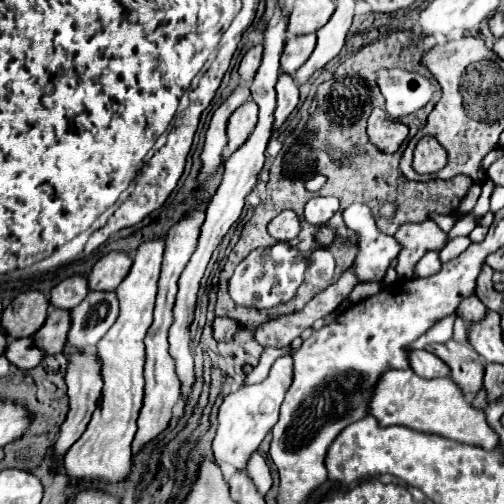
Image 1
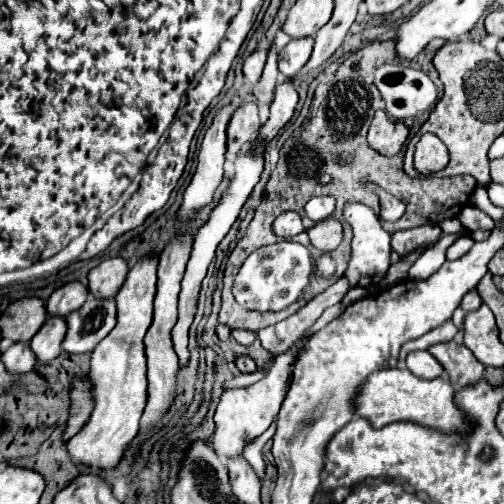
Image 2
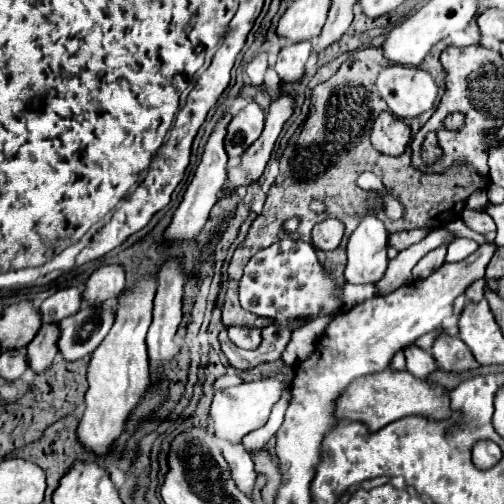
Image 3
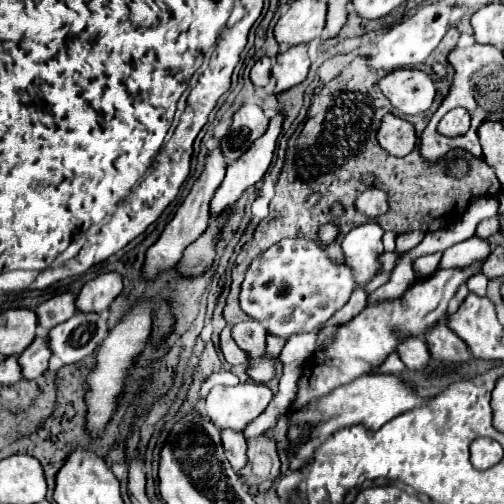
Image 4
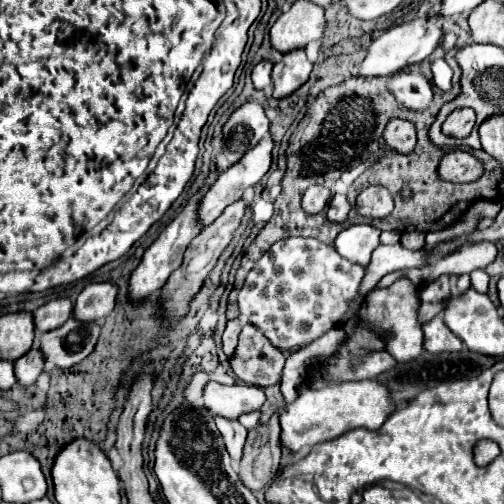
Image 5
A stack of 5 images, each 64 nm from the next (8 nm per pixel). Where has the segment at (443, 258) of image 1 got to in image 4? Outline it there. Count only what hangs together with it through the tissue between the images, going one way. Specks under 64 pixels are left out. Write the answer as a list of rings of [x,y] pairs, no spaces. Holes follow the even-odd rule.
[[[472,236],[472,238],[464,240],[464,242],[458,242],[458,244],[450,246],[444,252],[444,258],[450,260],[450,264],[454,260],[456,268],[464,268],[464,264],[470,266],[472,260],[476,262],[478,258],[488,258],[490,252],[492,252],[492,246],[486,240],[482,240],[478,236]]]

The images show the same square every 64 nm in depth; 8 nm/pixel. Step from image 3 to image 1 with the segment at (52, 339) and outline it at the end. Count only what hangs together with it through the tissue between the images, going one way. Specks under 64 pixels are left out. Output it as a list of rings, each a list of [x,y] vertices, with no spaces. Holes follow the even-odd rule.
[[[52,308],[44,326],[34,334],[36,346],[40,346],[46,354],[62,352],[68,338],[68,328],[72,326],[72,320],[68,320],[68,312],[64,308]]]

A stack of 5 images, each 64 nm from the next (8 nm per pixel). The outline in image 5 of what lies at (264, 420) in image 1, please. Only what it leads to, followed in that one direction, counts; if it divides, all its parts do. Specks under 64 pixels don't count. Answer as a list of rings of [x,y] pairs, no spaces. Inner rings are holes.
[[[210,382],[204,388],[204,406],[214,416],[224,416],[226,420],[238,420],[242,414],[258,412],[264,402],[264,390],[250,384],[238,382],[234,386],[224,386],[218,382]]]

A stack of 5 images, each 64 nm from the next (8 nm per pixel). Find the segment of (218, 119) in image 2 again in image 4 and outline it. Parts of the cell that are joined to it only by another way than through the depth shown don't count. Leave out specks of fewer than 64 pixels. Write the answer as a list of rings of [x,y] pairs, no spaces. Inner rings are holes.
[[[220,148],[210,150],[210,154],[206,156],[204,162],[204,170],[200,174],[200,178],[194,182],[192,190],[188,192],[186,200],[180,204],[180,208],[176,210],[176,216],[166,224],[164,232],[160,234],[158,242],[146,252],[146,264],[144,264],[144,276],[150,280],[154,276],[158,276],[164,270],[170,270],[176,266],[176,262],[182,258],[182,252],[188,244],[192,244],[196,238],[200,238],[204,234],[204,228],[208,228],[212,216],[210,216],[210,200],[212,200],[212,192],[216,192],[216,188],[222,184],[224,180],[224,172],[226,172],[226,160],[222,156]]]

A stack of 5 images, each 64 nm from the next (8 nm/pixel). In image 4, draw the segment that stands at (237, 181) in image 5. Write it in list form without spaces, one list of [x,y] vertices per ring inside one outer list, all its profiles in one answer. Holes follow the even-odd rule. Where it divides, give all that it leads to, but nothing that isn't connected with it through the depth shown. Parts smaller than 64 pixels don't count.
[[[278,112],[270,120],[268,130],[252,144],[252,148],[248,148],[236,162],[232,162],[226,168],[226,178],[210,202],[214,216],[218,216],[228,204],[236,202],[246,188],[262,180],[262,176],[266,174],[272,162],[276,140],[282,132],[282,122],[284,122],[284,114]]]

